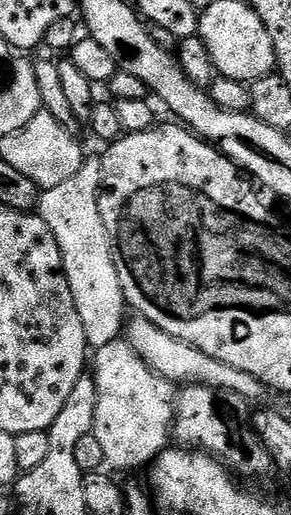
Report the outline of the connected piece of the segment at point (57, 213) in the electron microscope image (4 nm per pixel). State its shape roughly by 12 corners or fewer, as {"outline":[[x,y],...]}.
{"outline":[[100,160],[44,190],[93,351],[120,338],[127,302],[99,215]]}

